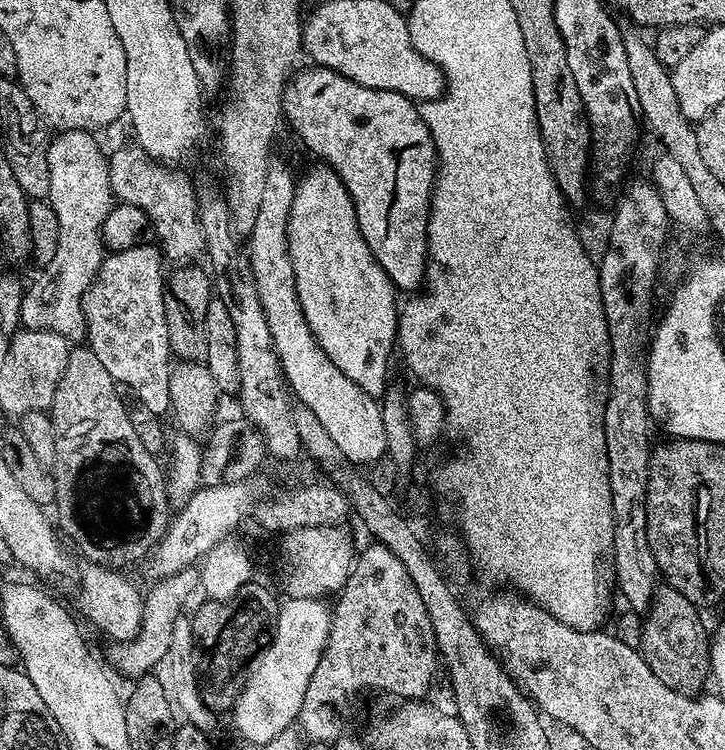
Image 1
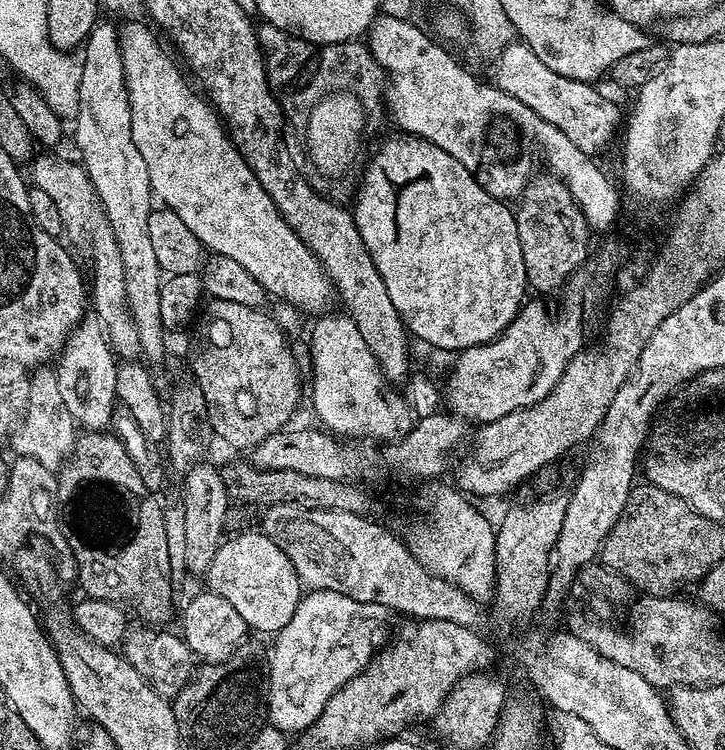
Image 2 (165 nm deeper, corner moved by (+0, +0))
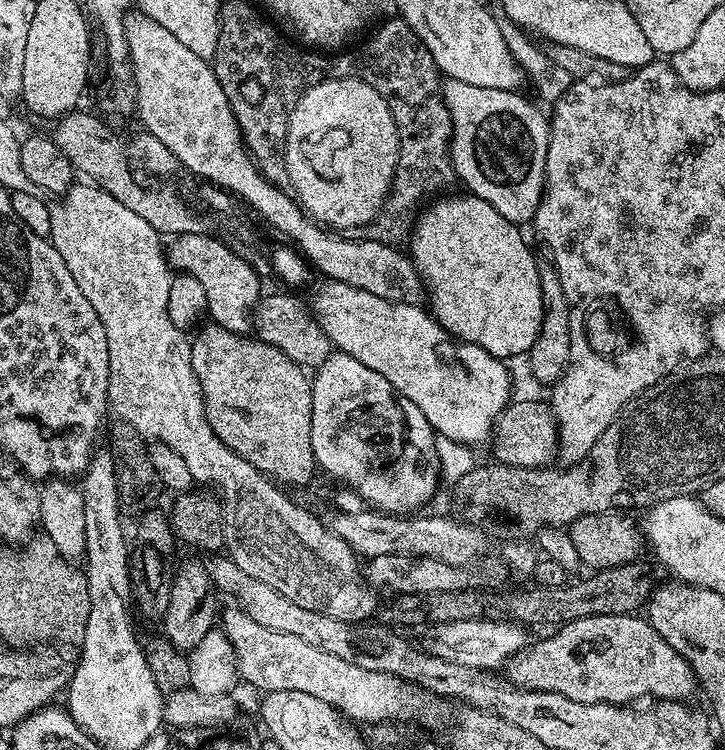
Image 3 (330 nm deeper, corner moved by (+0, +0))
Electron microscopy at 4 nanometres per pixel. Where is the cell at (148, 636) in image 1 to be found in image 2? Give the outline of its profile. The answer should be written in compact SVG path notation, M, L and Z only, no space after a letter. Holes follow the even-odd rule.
M263 531L244 532L225 539L211 560L204 579L211 591L226 598L238 611L251 631L280 632L293 618L302 595L302 585L294 570L293 562Z

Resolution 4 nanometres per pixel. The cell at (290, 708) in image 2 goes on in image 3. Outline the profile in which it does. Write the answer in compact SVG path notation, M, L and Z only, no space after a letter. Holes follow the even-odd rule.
M481 619L476 621L456 621L445 624L432 624L427 629L428 637L422 641L425 652L438 658L446 658L446 662L458 662L458 666L471 668L503 669L512 657L526 648L524 642L525 629L507 620Z

